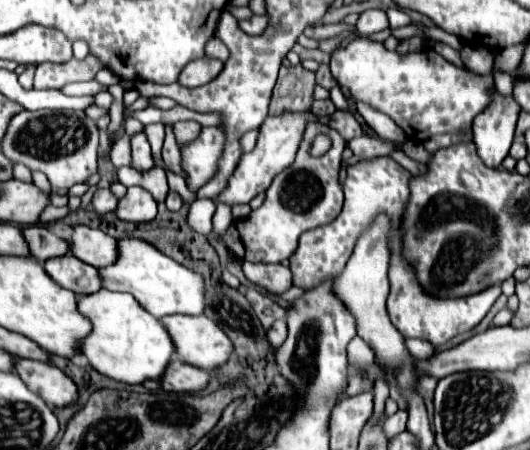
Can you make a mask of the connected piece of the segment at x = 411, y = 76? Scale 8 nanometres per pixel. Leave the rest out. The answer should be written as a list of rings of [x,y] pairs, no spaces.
[[[356,39],[346,49],[334,51],[330,69],[334,79],[348,87],[356,101],[368,103],[376,111],[386,113],[404,129],[408,139],[420,143],[430,135],[458,129],[458,121],[472,121],[474,115],[490,103],[490,91],[494,87],[492,75],[476,75],[460,69],[438,55],[432,47],[408,55],[396,55],[396,51],[388,51],[382,43],[368,39]]]

